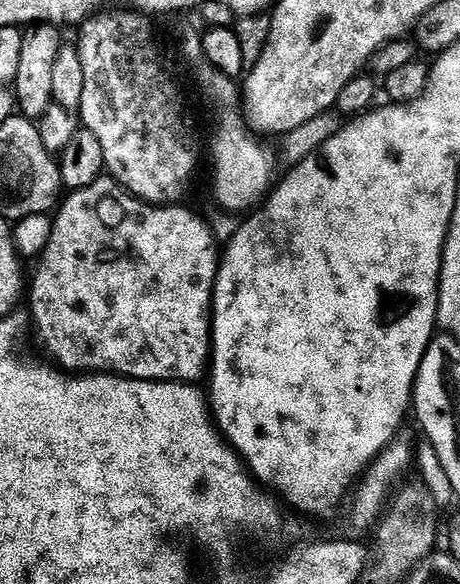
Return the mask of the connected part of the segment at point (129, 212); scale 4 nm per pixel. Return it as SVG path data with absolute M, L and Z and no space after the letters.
M103 177L79 191L69 192L61 200L53 216L54 228L48 245L37 260L38 272L34 284L29 284L28 299L31 299L29 318L32 327L42 338L42 347L51 355L49 358L67 373L113 373L124 375L127 379L155 379L159 385L171 381L193 384L207 374L212 363L212 304L214 301L214 282L218 279L220 262L220 243L214 231L194 211L182 207L186 205L155 205L130 194L117 179Z

